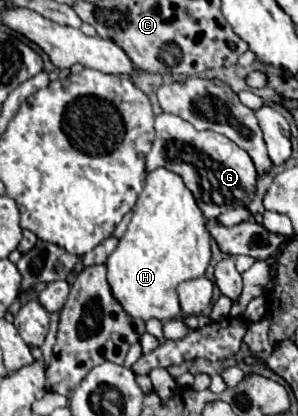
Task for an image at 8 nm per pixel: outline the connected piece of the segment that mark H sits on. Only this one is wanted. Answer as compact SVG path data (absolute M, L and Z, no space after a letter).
M158 167L156 171L150 172L146 170L144 185L138 201L136 199L132 221L124 237L118 241L118 247L112 251L112 255L106 261L108 283L112 287L114 297L132 317L144 321L152 317L158 317L160 321L174 319L180 315L180 305L176 295L178 283L202 277L208 263L210 263L210 233L206 231L206 219L200 207L196 205L194 195L188 191L188 187L184 187L184 181L174 171L168 171L166 167Z

